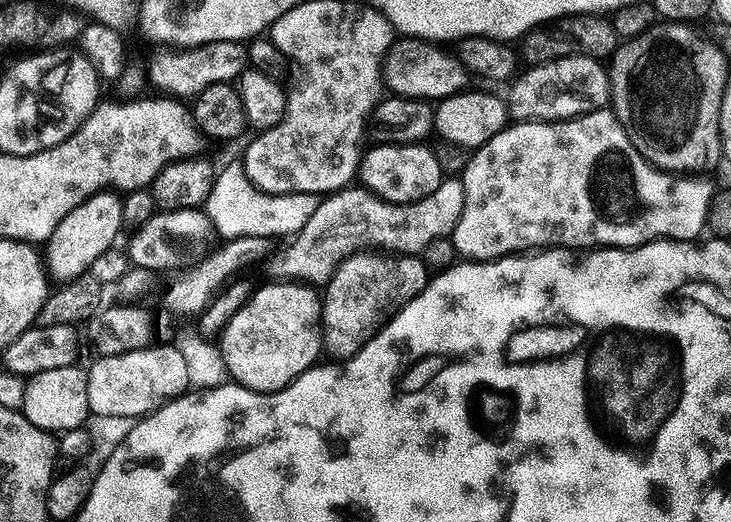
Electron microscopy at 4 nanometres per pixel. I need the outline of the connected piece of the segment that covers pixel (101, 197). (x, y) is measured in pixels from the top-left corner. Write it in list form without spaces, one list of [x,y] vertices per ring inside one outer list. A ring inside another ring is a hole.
[[[115,191],[99,192],[82,202],[82,206],[74,206],[74,210],[70,210],[70,214],[54,226],[54,234],[50,234],[43,249],[42,259],[49,277],[53,281],[63,282],[85,275],[91,269],[94,258],[117,243],[116,235],[124,227],[122,199]]]

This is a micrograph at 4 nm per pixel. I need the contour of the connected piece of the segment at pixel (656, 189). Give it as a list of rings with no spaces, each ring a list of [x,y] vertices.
[[[607,107],[575,116],[572,120],[555,122],[512,122],[501,132],[494,134],[490,142],[475,149],[468,157],[468,164],[462,173],[464,181],[464,201],[462,202],[462,218],[458,218],[458,226],[454,226],[450,243],[461,252],[468,262],[498,260],[502,256],[524,254],[529,250],[543,250],[553,246],[571,248],[573,250],[591,250],[597,246],[610,248],[636,248],[640,244],[649,244],[652,240],[691,240],[695,241],[701,231],[705,231],[708,223],[708,211],[712,201],[714,185],[708,178],[696,174],[673,174],[655,168],[649,160],[642,158],[638,150],[626,138],[626,130],[618,122],[618,118]]]

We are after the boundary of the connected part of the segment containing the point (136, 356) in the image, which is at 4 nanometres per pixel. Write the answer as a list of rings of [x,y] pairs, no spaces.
[[[153,343],[151,348],[117,356],[100,356],[87,369],[86,398],[91,415],[147,416],[169,400],[189,391],[185,359],[172,344]]]

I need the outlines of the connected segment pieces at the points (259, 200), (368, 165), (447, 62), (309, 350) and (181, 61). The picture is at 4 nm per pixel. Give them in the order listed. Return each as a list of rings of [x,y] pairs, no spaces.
[[[243,163],[228,164],[216,174],[216,181],[210,190],[208,200],[202,206],[208,213],[215,233],[233,240],[239,236],[270,236],[291,238],[310,222],[310,214],[318,210],[321,197],[314,194],[272,194],[256,188],[246,174]]]
[[[377,143],[372,149],[365,151],[360,158],[358,180],[363,187],[375,196],[381,196],[392,204],[413,204],[416,200],[426,198],[426,194],[434,194],[446,174],[438,166],[435,151],[428,144],[382,144]]]
[[[413,36],[393,39],[382,65],[382,84],[393,96],[439,102],[446,96],[465,91],[469,87],[470,73],[451,51],[443,52],[439,43],[416,40]]]
[[[264,282],[261,288],[259,285],[218,336],[229,377],[255,392],[277,392],[297,380],[322,356],[321,303],[321,293],[306,284]]]
[[[223,40],[200,44],[194,48],[159,52],[162,53],[148,62],[149,81],[166,91],[163,93],[171,94],[176,98],[194,98],[208,86],[231,83],[239,79],[249,65],[247,45],[239,40]]]

